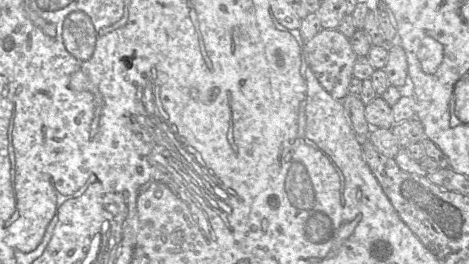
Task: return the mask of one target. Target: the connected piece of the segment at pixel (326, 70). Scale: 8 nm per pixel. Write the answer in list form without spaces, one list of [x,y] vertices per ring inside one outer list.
[[[322,28],[304,43],[307,63],[318,82],[333,99],[342,101],[349,94],[348,87],[358,57],[349,38],[336,28]]]

